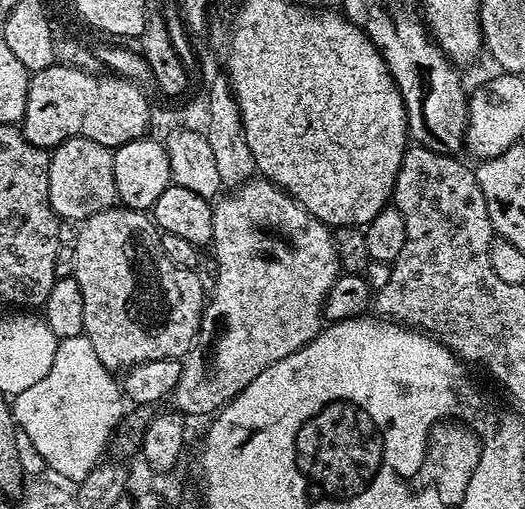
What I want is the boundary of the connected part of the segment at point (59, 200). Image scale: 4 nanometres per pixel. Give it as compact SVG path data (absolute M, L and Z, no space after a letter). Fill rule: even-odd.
M70 138L59 146L54 147L49 154L49 168L47 179L49 180L49 204L53 212L60 220L67 218L74 224L81 224L89 216L93 216L102 210L112 209L116 205L115 177L113 176L113 160L115 155L112 147L102 146L88 138Z

